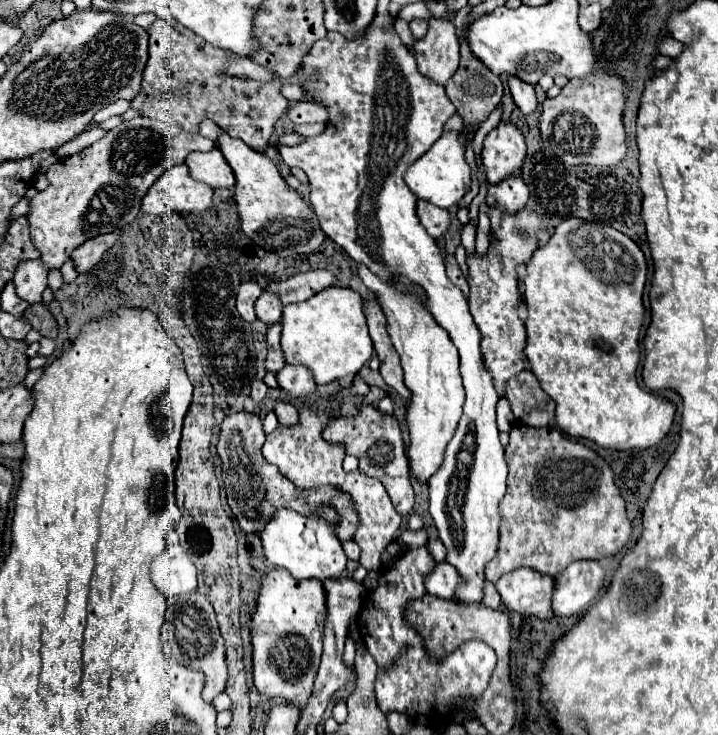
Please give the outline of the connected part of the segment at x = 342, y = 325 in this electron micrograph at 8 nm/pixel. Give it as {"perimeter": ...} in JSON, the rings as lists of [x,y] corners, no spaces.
{"perimeter":[[[326,287],[302,303],[286,305],[282,327],[286,363],[310,367],[316,383],[320,385],[346,375],[356,375],[374,353],[364,317],[364,299],[350,287]]]}

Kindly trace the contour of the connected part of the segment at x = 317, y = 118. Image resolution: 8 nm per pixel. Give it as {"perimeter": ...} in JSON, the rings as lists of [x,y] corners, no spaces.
{"perimeter":[[[316,101],[296,103],[296,105],[288,111],[288,117],[290,117],[294,123],[326,123],[326,121],[328,121],[326,107],[322,107],[322,103],[316,103]]]}

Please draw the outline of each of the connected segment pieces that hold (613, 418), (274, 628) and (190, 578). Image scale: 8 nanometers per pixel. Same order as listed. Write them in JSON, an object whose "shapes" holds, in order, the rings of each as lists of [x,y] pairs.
{"shapes":[[[[578,217],[564,219],[554,229],[550,241],[538,247],[526,263],[524,299],[528,317],[524,325],[528,339],[524,353],[530,371],[536,375],[542,389],[556,401],[558,427],[572,437],[596,441],[606,449],[646,449],[656,445],[668,433],[676,413],[676,405],[670,399],[638,387],[636,381],[646,273],[646,257],[628,235],[604,223],[590,223]]],[[[276,569],[276,571],[270,571],[262,583],[262,589],[260,589],[260,597],[258,597],[258,605],[256,605],[256,613],[252,617],[252,647],[254,647],[254,687],[264,693],[266,697],[280,697],[284,701],[292,701],[292,703],[300,703],[300,707],[306,705],[306,701],[310,699],[312,695],[312,687],[314,687],[314,679],[316,679],[316,671],[318,671],[318,663],[320,663],[320,655],[322,655],[322,639],[324,639],[324,625],[322,621],[326,621],[326,589],[322,585],[322,581],[318,579],[294,579],[288,571],[282,571],[282,569]]],[[[176,543],[152,563],[152,581],[164,597],[186,595],[196,589],[196,567],[186,551]]]]}

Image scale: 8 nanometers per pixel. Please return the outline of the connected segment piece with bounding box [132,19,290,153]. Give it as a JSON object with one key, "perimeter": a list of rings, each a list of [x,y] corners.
{"perimeter":[[[156,19],[148,33],[150,59],[140,93],[132,99],[132,107],[152,119],[176,121],[186,131],[198,131],[198,121],[204,115],[220,125],[228,135],[242,139],[250,149],[266,153],[276,121],[290,107],[290,103],[280,95],[280,83],[258,83],[252,79],[222,75],[220,71],[232,53],[208,45],[174,19]]]}

